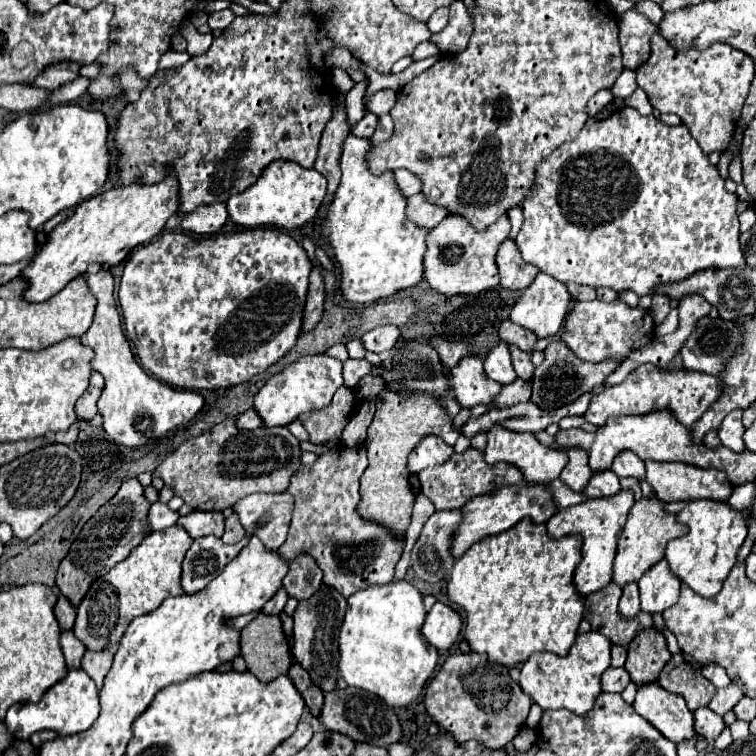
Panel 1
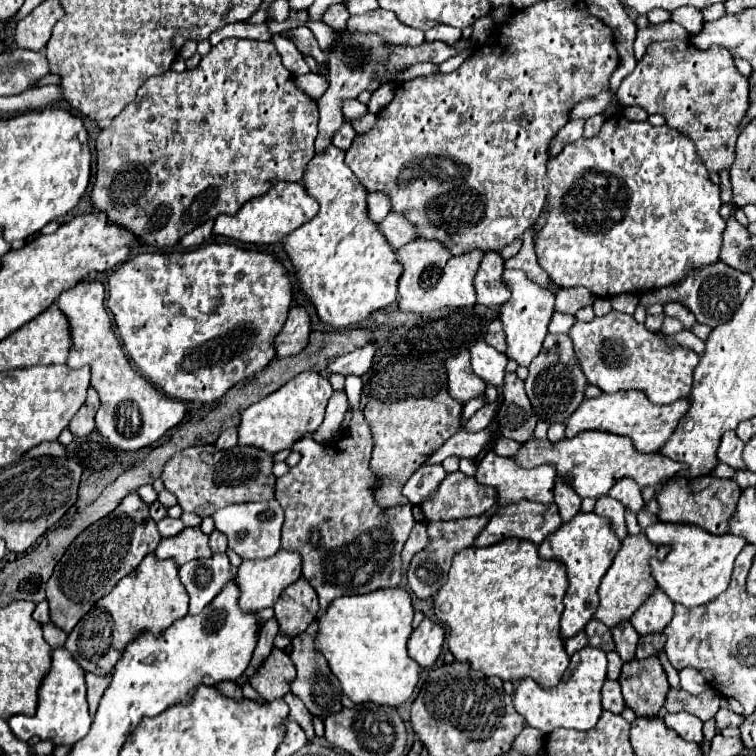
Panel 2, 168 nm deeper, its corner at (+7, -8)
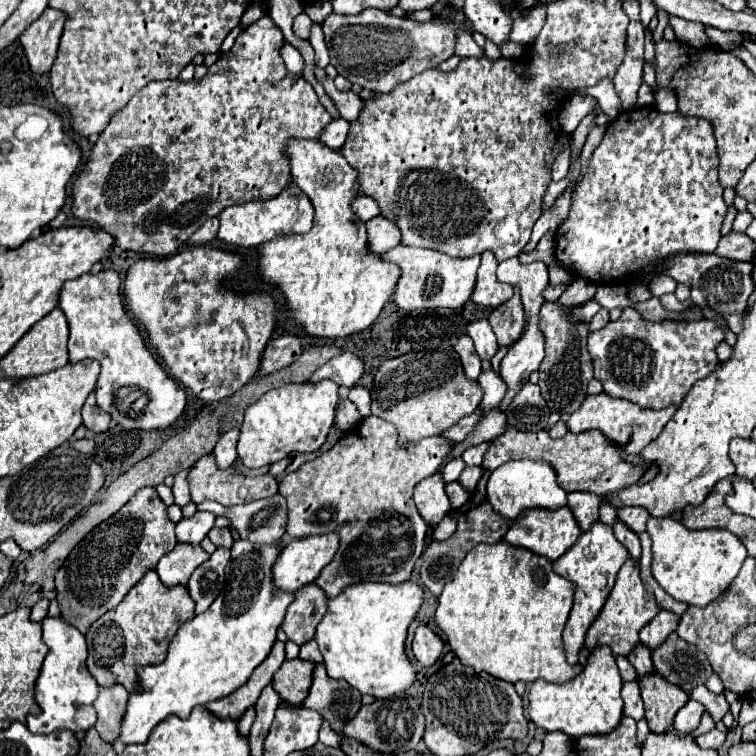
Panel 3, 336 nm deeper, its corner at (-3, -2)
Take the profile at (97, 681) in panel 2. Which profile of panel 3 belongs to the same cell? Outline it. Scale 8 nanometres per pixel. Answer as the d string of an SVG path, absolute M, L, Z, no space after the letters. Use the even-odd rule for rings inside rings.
M113 685L111 689L99 691L99 697L95 701L95 711L97 711L95 729L109 743L115 743L119 739L127 699L129 693L127 689L123 689L123 685Z

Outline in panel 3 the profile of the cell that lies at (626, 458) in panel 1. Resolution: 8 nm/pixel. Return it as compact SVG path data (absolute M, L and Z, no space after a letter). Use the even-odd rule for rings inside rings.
M631 507L631 509L619 509L617 517L623 525L627 525L631 531L635 533L643 533L645 531L645 523L649 519L647 509L643 507Z

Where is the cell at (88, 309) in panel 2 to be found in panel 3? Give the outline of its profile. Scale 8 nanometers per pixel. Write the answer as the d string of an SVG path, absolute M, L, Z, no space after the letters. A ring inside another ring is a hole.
M103 269L97 275L87 273L67 281L59 293L59 309L69 321L69 361L99 359L101 373L95 387L97 405L123 429L163 429L183 413L185 393L157 363L137 325L125 311L117 271Z

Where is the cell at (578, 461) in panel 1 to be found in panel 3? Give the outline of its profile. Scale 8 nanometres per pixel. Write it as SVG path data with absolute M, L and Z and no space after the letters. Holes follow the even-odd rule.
M569 493L569 509L581 531L589 531L591 525L599 521L599 497L593 493Z

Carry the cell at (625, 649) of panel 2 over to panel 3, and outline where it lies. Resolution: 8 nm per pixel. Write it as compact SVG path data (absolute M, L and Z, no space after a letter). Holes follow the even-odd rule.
M637 645L629 657L629 663L637 671L637 679L653 673L653 661L651 661L651 651L643 649L643 645Z

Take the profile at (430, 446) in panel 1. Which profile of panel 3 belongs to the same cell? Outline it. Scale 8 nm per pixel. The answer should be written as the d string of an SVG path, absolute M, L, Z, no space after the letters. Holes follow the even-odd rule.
M441 473L431 475L429 479L423 479L415 487L415 503L427 527L435 529L443 521L443 517L451 511L451 503L447 501L445 483L441 479Z

